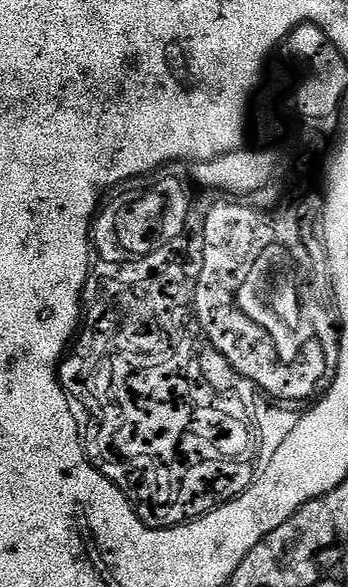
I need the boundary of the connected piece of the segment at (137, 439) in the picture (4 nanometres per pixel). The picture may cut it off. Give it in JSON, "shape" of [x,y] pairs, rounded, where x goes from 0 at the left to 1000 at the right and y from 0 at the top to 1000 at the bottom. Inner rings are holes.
{"shape":[[[353,496],[333,504],[342,506],[348,520],[325,523],[336,533],[319,533],[325,540],[336,540],[316,559],[322,569],[307,571],[296,567],[299,562],[261,559],[256,550],[233,550],[227,533],[218,547],[204,547],[204,567],[187,576],[187,584],[152,617],[149,641],[175,652],[170,671],[184,688],[198,693],[201,710],[218,717],[227,746],[221,761],[230,763],[239,782],[261,792],[261,799],[296,806],[307,819],[348,831],[348,838],[371,848],[379,871],[417,894],[466,906],[489,905],[526,898],[681,848],[670,836],[672,794],[595,789],[555,796],[532,809],[526,785],[526,799],[514,806],[514,789],[503,789],[497,772],[509,768],[509,748],[523,751],[520,741],[509,741],[509,734],[486,734],[486,741],[474,741],[474,680],[486,680],[486,687],[497,687],[497,680],[520,680],[520,625],[532,625],[532,588],[503,588],[503,581],[480,581],[486,571],[474,564],[491,550],[523,557],[557,555],[560,537],[509,537],[491,545],[466,538],[388,550],[385,543],[359,538]]]}

